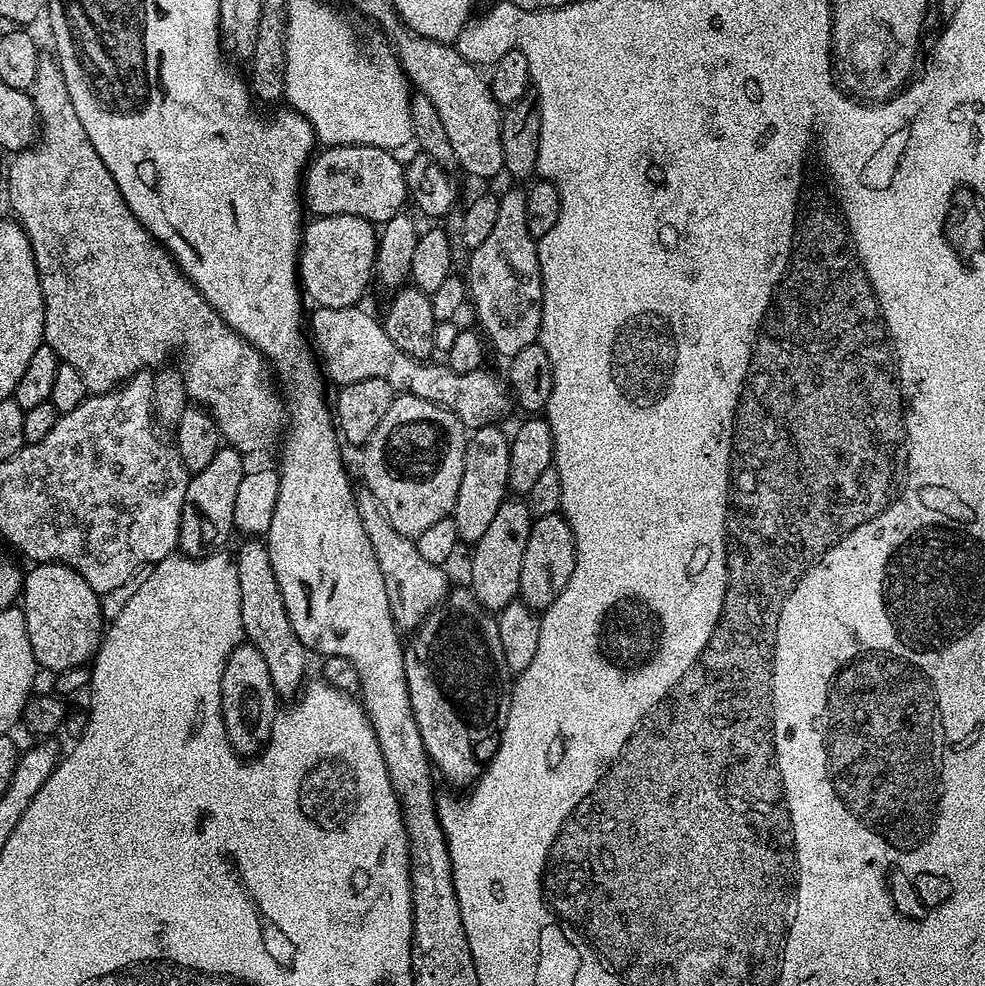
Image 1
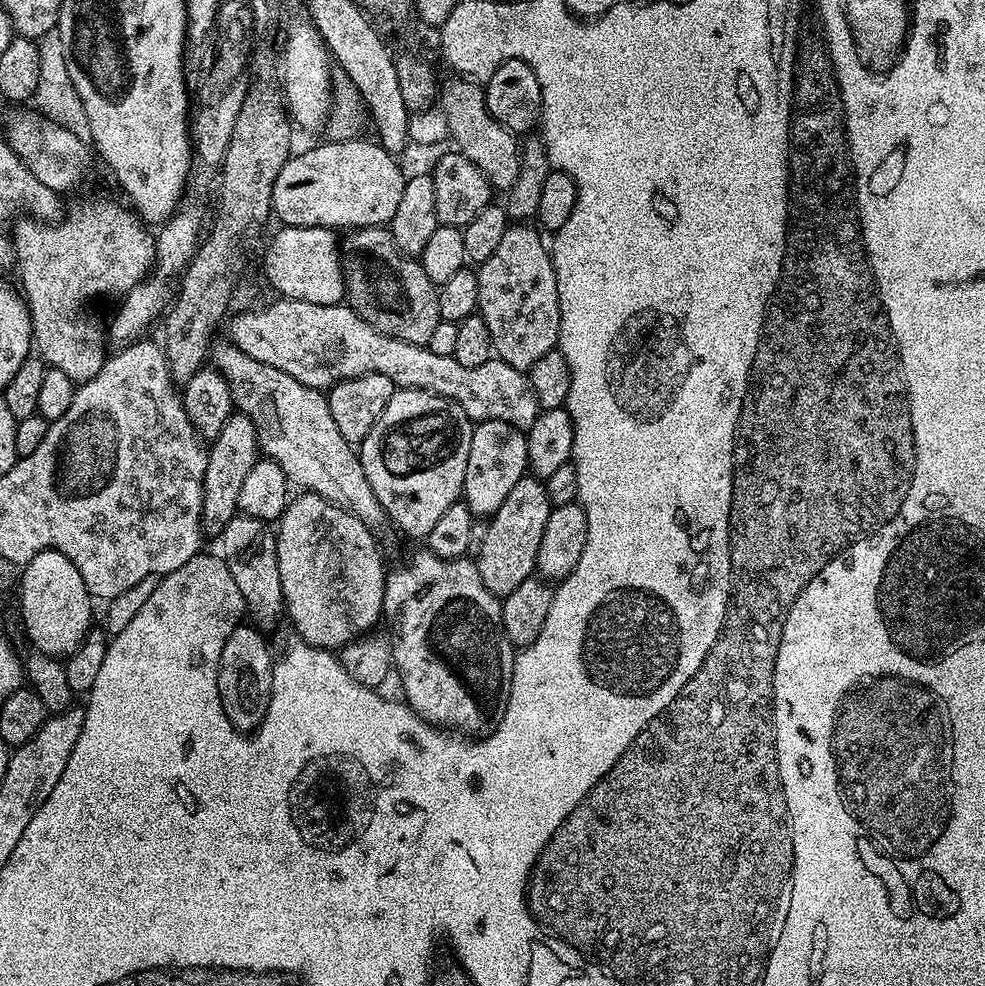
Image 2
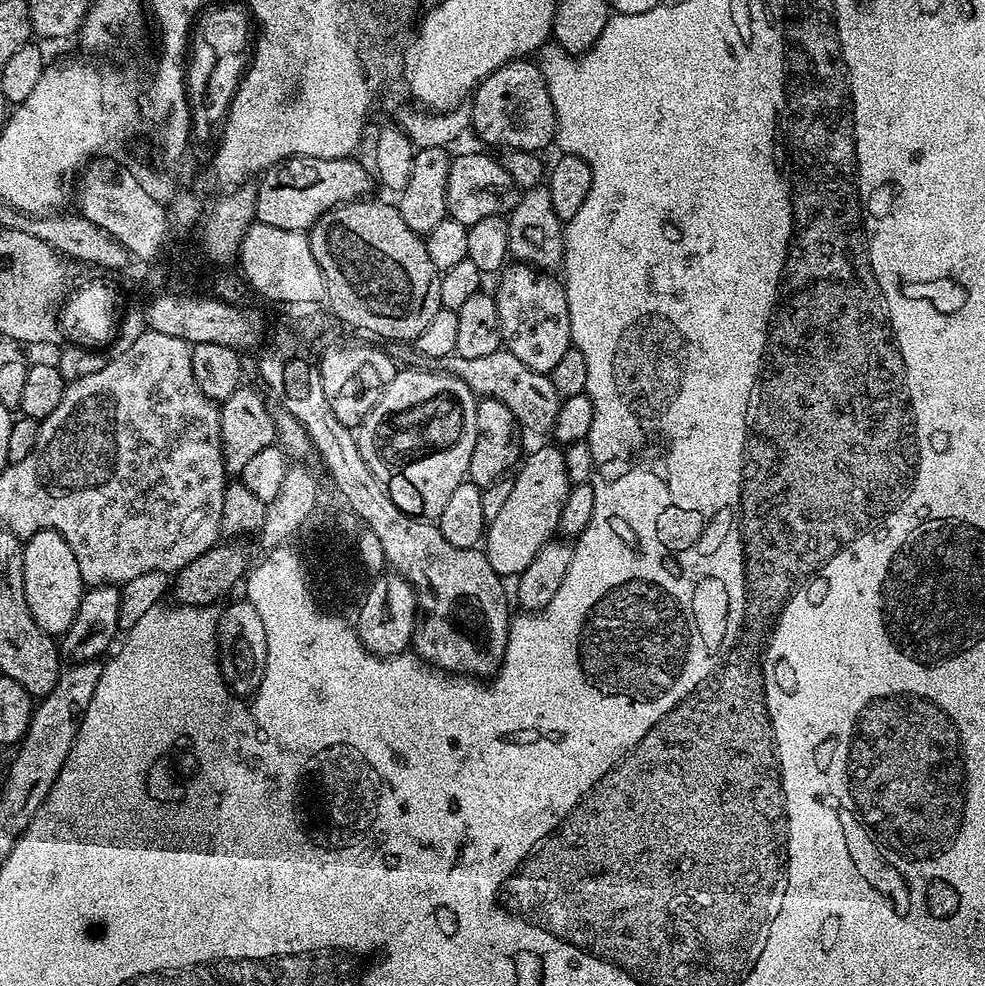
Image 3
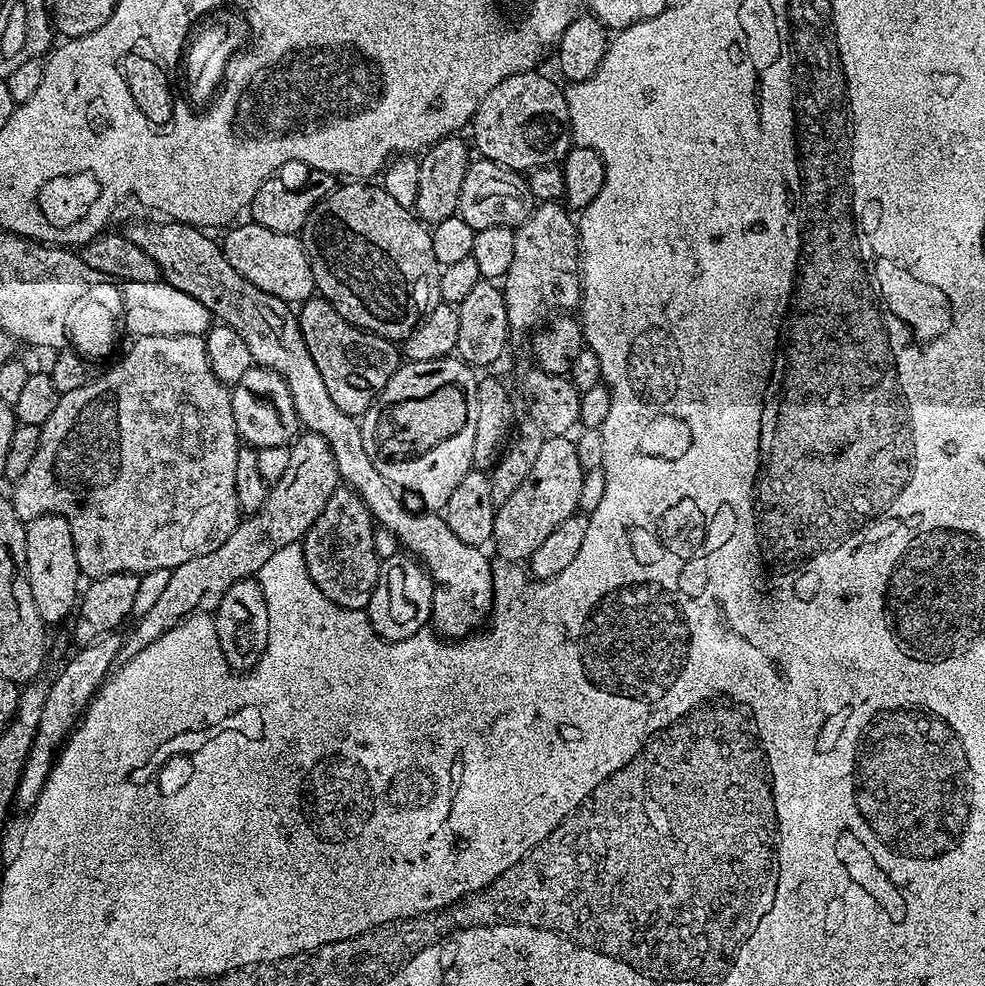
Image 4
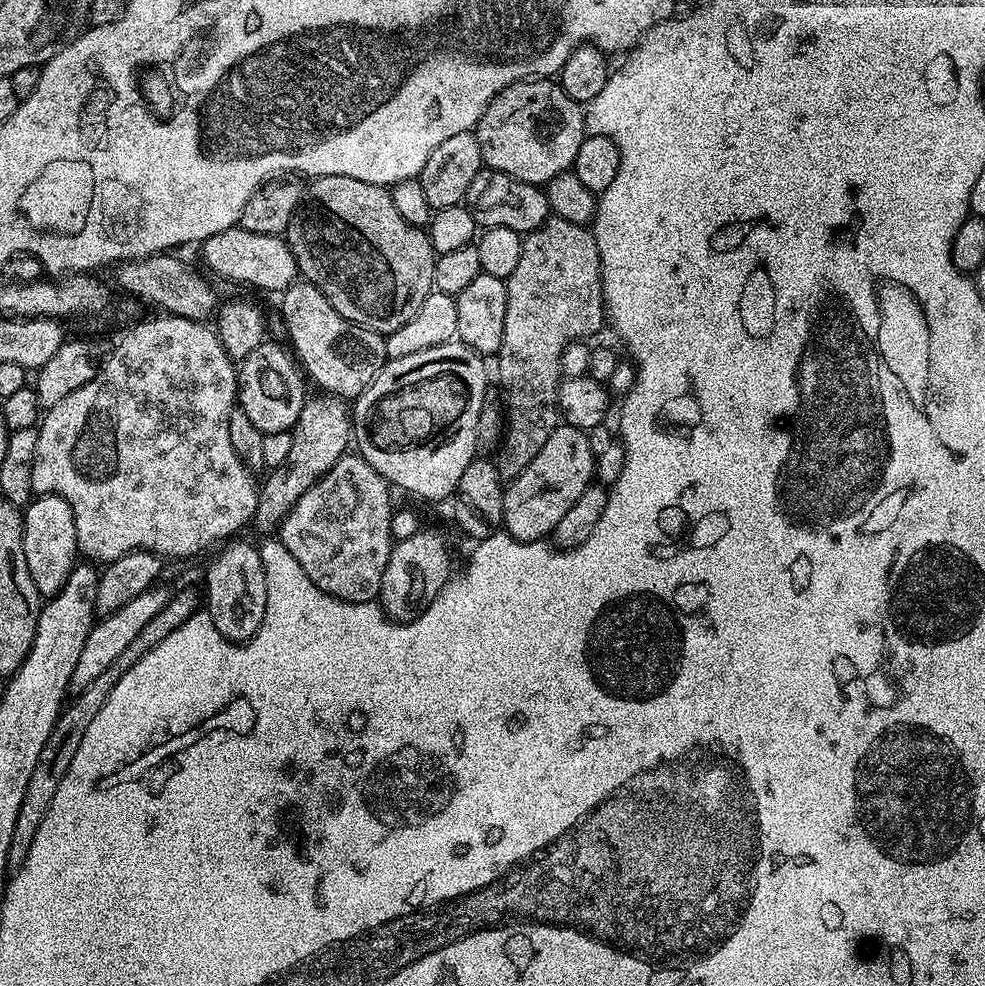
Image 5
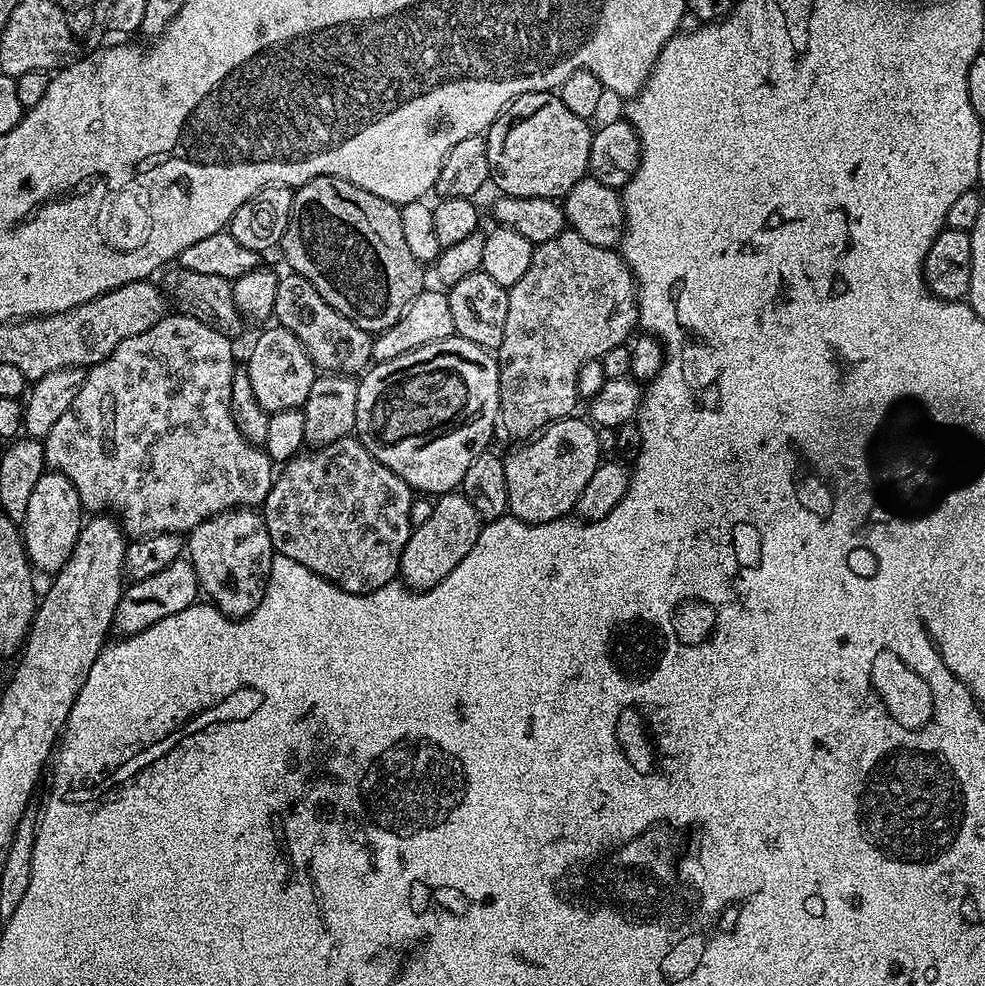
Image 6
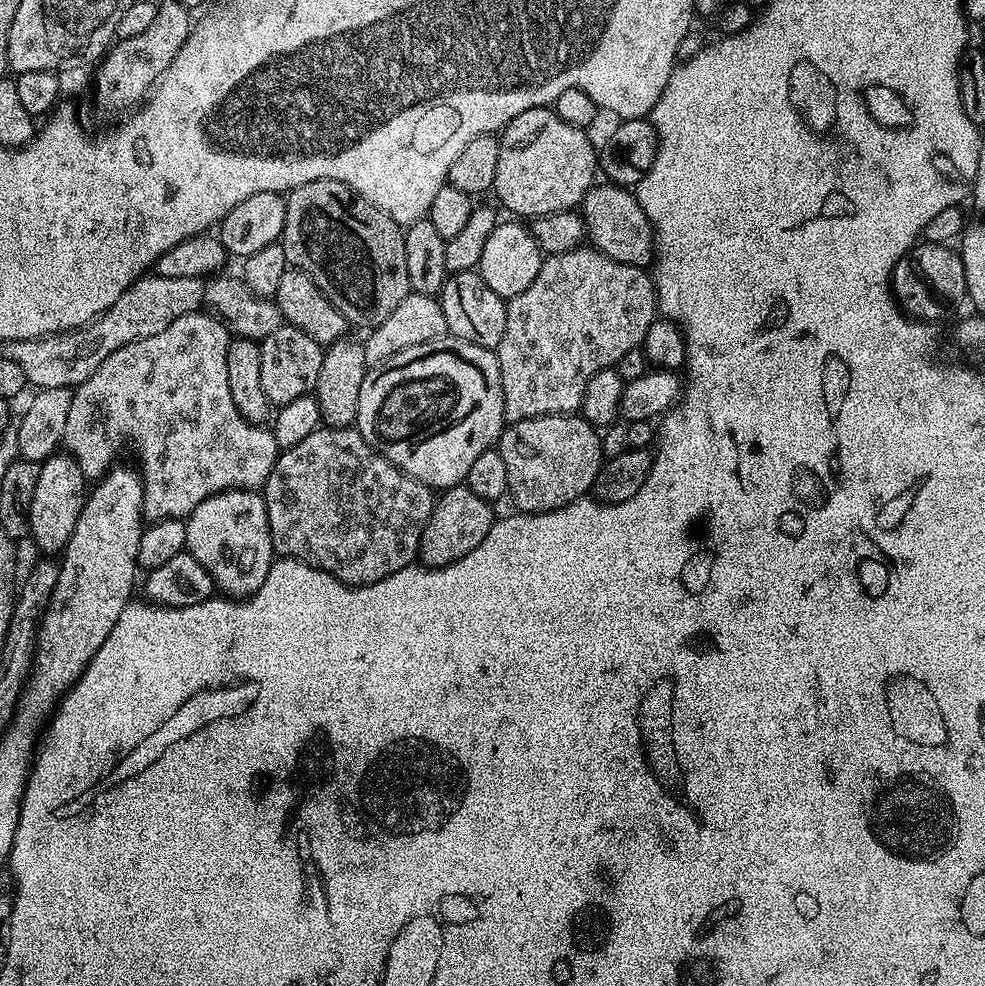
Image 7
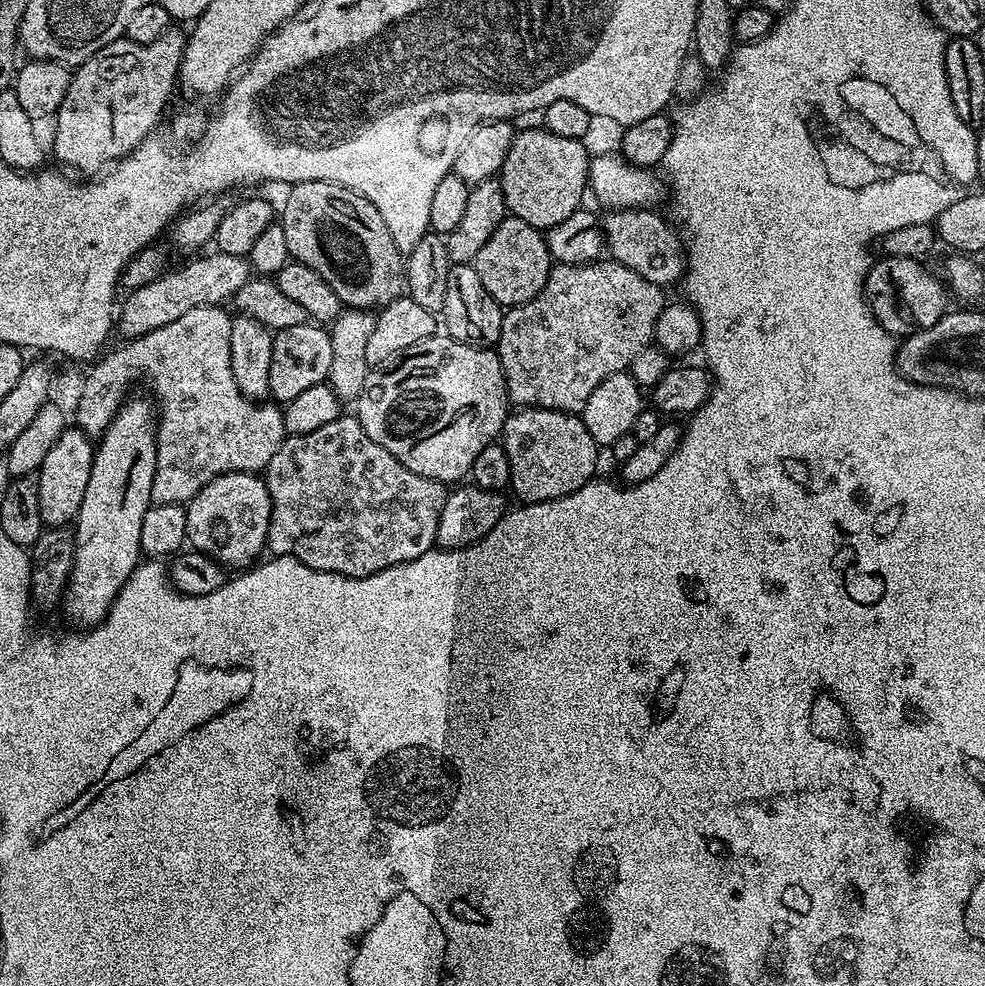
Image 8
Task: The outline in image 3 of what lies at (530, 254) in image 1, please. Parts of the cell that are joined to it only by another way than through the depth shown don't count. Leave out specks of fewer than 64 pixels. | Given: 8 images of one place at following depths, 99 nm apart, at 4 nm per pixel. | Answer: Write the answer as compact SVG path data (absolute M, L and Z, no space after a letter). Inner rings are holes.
M512 262L499 273L494 295L498 308L498 326L503 347L522 366L550 374L562 356L572 348L570 314L566 306L563 283L554 280L547 271L533 268L531 264Z

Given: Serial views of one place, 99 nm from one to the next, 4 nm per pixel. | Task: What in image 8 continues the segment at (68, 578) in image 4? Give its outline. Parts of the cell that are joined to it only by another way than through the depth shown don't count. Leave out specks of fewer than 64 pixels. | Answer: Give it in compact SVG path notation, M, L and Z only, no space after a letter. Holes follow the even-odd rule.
M77 426L65 427L64 433L58 438L58 442L54 442L53 448L46 453L46 459L42 461L42 466L38 473L38 510L40 511L42 522L49 529L63 528L75 521L78 510L82 506L82 498L86 498L86 486L90 482L93 455L93 441L87 433Z

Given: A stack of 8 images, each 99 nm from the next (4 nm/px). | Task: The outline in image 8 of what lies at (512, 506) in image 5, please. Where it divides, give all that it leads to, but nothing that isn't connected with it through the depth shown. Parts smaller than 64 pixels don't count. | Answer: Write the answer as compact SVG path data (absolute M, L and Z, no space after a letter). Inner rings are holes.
M520 408L513 411L504 421L502 443L506 458L510 458L511 491L516 491L517 501L537 504L547 500L555 501L563 496L589 487L588 479L596 472L598 445L586 430L583 419L571 412L555 412L549 408Z

